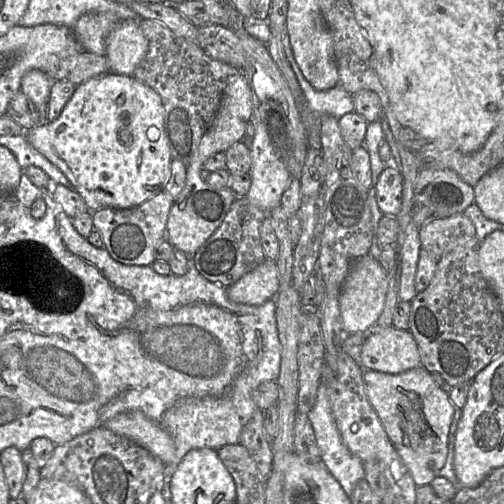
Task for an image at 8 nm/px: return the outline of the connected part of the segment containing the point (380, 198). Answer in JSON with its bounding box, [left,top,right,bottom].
[376,167,403,216]

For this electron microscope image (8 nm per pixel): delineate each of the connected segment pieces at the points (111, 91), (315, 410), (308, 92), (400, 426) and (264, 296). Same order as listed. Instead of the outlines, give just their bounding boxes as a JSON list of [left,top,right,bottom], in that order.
[[24,72,173,211],[308,384,365,498],[282,29,355,119],[363,366,455,486],[226,259,280,305]]

